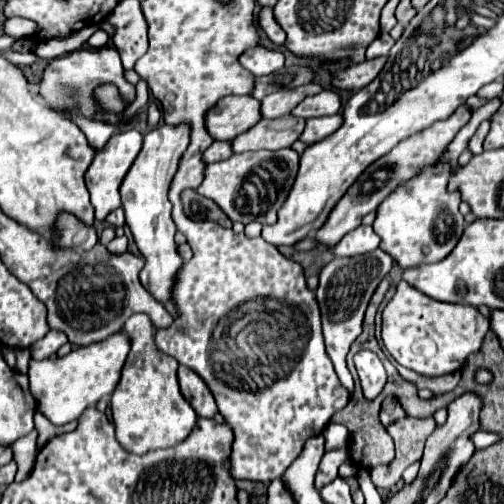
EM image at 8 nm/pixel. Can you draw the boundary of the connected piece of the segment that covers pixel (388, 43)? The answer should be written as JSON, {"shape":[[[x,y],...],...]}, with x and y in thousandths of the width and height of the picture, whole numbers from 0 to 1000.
{"shape":[[[754,65],[726,97],[726,117],[738,117],[738,113],[758,113],[758,109],[770,109],[770,101],[778,97],[782,89],[782,77],[770,69],[770,65]]]}

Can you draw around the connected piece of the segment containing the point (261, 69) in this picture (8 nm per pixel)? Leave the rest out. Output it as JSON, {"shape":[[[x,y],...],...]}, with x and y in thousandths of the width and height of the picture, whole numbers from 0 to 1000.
{"shape":[[[504,93],[504,97],[492,97],[480,113],[476,113],[476,125],[508,153],[520,153],[528,145],[540,145],[548,141],[552,133],[563,129],[563,109],[556,101],[540,101],[540,97],[528,97],[528,93]]]}

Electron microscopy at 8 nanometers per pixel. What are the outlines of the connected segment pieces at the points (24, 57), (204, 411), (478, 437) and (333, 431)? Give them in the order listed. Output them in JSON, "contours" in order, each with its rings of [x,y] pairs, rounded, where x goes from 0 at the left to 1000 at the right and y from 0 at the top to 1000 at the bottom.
{"contours":[[[[16,101],[8,109],[16,121],[30,129],[54,129],[60,131],[67,123],[71,123],[71,105],[56,103],[56,105],[36,105],[28,101]]],[[[361,724],[353,732],[353,756],[357,756],[357,772],[361,772],[365,792],[385,808],[393,827],[413,827],[417,831],[433,819],[429,796],[417,780],[413,764],[405,760],[405,752],[397,752],[397,744],[389,744],[389,736]]],[[[948,855],[940,867],[937,867],[944,891],[960,891],[960,887],[972,887],[980,879],[992,875],[992,867],[984,859],[968,859],[968,855]]],[[[655,839],[655,843],[643,851],[643,863],[647,863],[647,895],[690,883],[690,851],[687,851],[683,843]]]]}

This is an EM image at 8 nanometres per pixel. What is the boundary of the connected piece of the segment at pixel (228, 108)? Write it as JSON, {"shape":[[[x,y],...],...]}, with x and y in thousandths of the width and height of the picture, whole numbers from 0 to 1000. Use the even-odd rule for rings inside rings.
{"shape":[[[444,192],[409,228],[413,264],[429,280],[452,280],[492,260],[520,236],[516,200],[504,192]]]}

